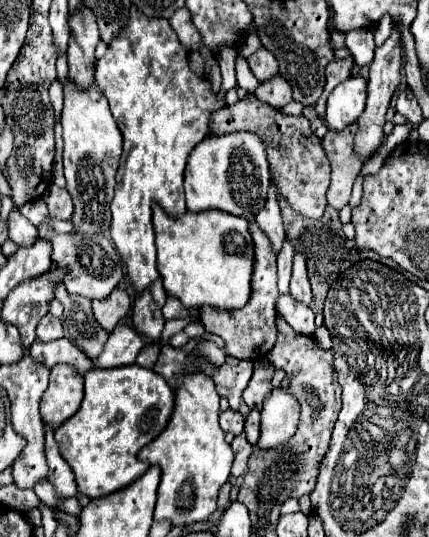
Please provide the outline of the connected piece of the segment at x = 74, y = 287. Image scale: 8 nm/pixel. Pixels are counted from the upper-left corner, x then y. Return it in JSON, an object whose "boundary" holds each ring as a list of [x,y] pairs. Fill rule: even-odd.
{"boundary":[[[48,221],[38,225],[40,235],[46,241],[52,241],[52,261],[56,261],[62,269],[68,269],[68,275],[62,279],[70,295],[82,295],[88,299],[104,299],[122,279],[122,259],[114,245],[104,235],[88,235],[88,233],[56,233]]]}

